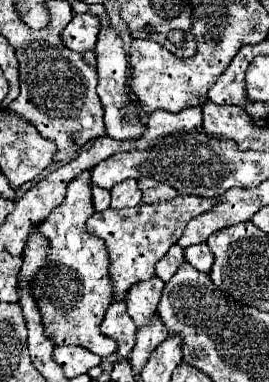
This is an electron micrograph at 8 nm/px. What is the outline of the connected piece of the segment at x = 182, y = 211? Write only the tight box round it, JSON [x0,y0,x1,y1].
[88,195,220,299]

